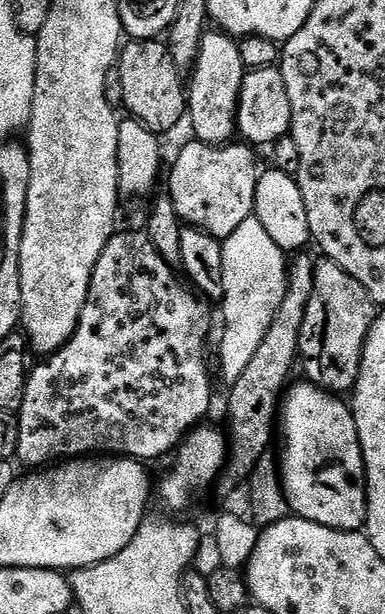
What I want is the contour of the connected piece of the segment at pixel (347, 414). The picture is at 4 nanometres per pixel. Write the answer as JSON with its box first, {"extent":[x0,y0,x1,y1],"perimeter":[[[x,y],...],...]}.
{"extent":[280,382,366,531],"perimeter":[[[295,382],[280,403],[280,435],[286,438],[280,470],[287,508],[297,518],[328,529],[362,531],[366,526],[366,466],[351,404],[314,383],[301,382]]]}

